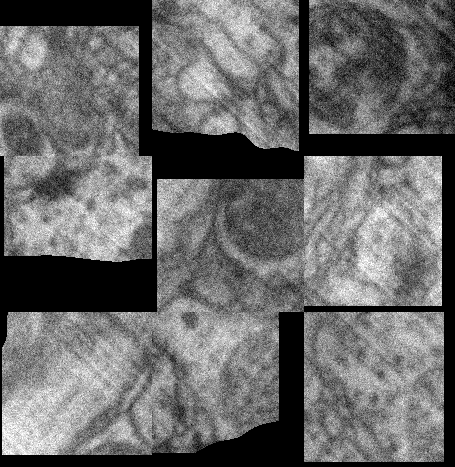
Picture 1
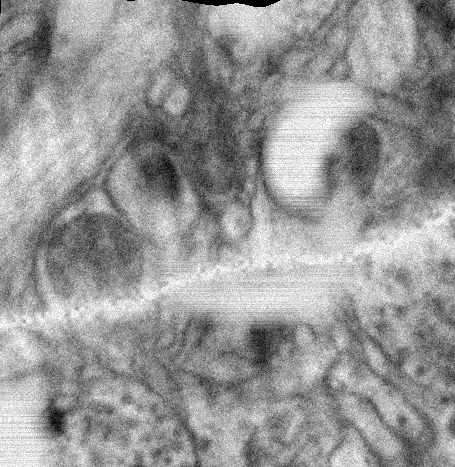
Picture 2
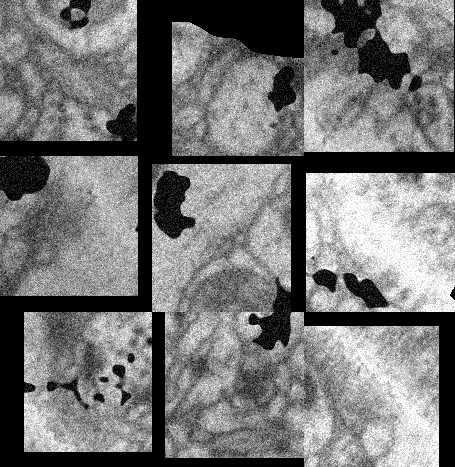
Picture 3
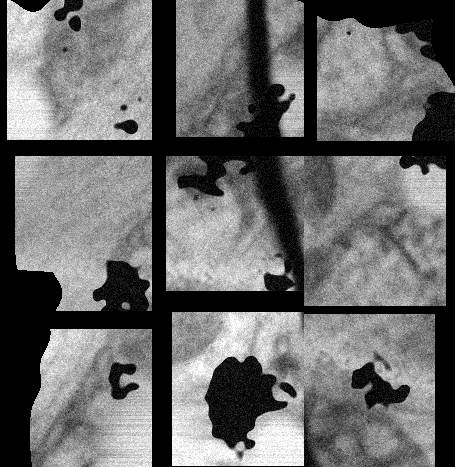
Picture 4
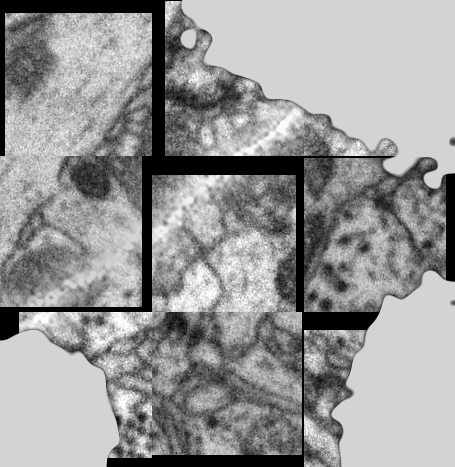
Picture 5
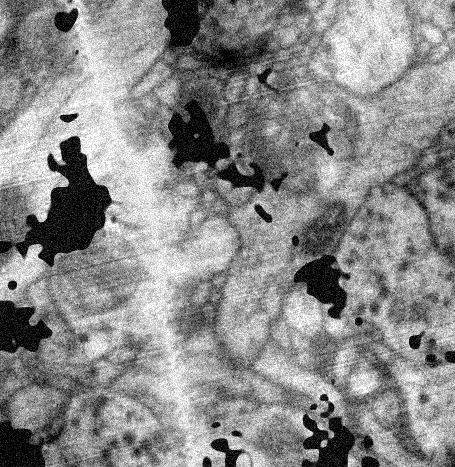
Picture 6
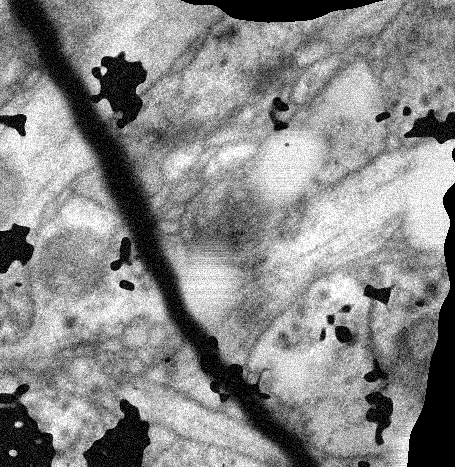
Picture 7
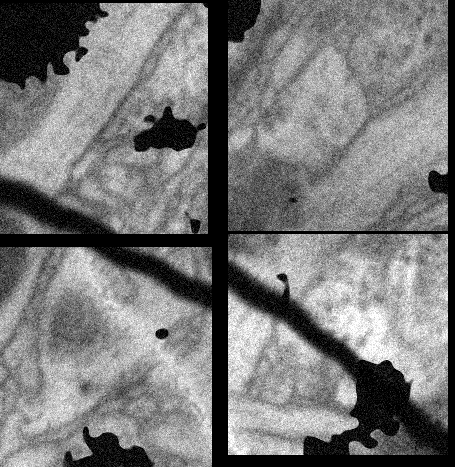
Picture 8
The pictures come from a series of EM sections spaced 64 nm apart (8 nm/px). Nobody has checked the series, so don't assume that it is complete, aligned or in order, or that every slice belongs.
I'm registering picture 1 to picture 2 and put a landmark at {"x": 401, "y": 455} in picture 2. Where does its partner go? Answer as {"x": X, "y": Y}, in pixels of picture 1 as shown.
{"x": 250, "y": 74}

